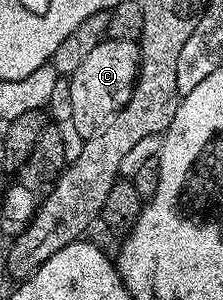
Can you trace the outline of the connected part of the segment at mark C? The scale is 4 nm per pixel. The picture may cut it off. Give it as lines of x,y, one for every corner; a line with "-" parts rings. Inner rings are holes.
109,38
95,46
74,73
68,77
72,92
72,118
80,134
89,138
95,136
128,102
138,81
138,62
142,59
142,49
132,41
112,40

